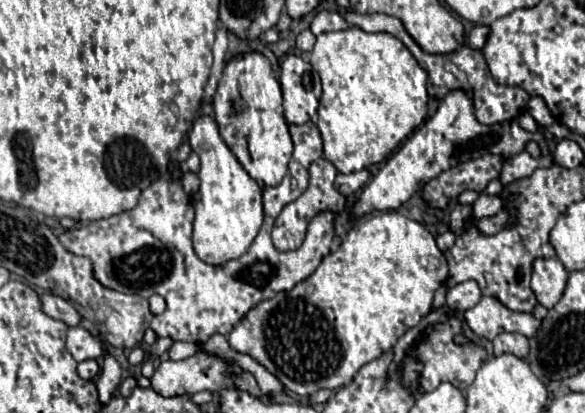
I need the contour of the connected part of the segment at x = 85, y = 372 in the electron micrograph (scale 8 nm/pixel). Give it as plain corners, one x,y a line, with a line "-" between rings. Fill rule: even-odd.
88,359
88,361
78,363
78,375
82,379
94,379
96,377
96,361

